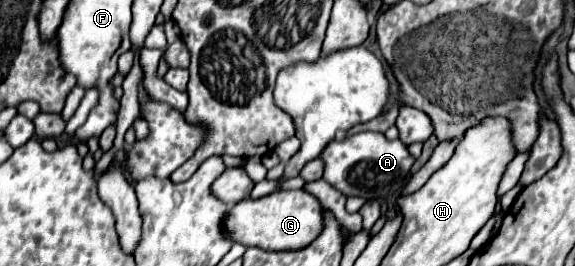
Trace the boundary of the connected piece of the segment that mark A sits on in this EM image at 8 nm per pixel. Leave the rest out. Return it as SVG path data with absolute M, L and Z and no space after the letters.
M373 131L331 141L321 153L321 159L325 161L323 179L327 183L339 189L345 197L363 197L365 201L387 201L399 197L403 187L409 183L411 167L415 163L415 157L409 153L403 141L389 141L383 133Z

